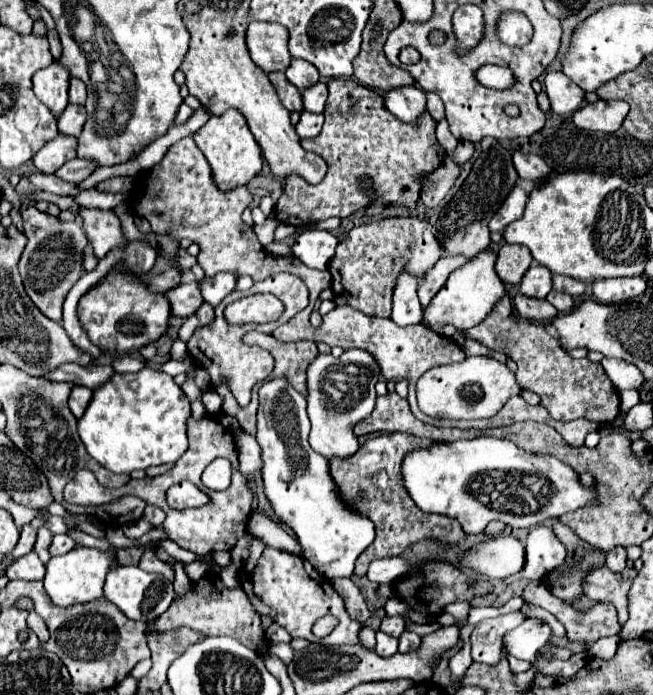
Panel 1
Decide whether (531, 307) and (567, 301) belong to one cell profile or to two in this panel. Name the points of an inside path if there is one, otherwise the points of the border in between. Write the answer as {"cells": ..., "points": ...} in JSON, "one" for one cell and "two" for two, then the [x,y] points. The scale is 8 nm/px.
{"cells":"two","points":[[546,298],[559,311],[560,315]]}

